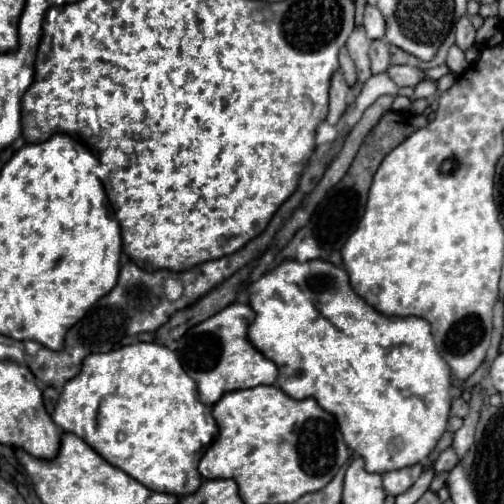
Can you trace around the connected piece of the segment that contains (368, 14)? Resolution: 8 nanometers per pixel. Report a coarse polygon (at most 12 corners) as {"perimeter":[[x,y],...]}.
{"perimeter":[[366,5],[364,29],[368,39],[382,39],[384,17],[376,7]]}

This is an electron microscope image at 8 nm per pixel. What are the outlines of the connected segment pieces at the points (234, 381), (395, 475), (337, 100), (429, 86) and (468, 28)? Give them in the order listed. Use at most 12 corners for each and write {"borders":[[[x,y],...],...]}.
{"borders":[[[232,303],[178,341],[198,399],[272,385],[276,365],[246,337],[252,309]],[[422,463],[384,473],[388,495],[400,495],[422,473]],[[336,71],[330,81],[330,125],[348,107],[350,87]],[[426,79],[414,89],[414,99],[432,97],[436,83]],[[466,15],[456,21],[456,45],[474,45],[476,29]]]}

